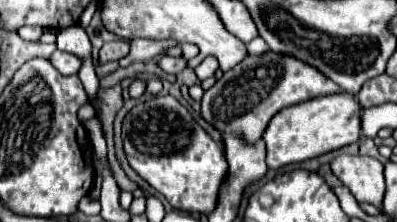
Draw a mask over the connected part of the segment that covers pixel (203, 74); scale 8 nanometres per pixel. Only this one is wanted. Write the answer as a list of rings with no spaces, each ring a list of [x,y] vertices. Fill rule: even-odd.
[[[213,56],[205,57],[205,59],[199,63],[199,67],[197,67],[197,77],[203,81],[203,79],[207,79],[207,77],[213,77],[217,69],[219,69],[217,59]]]

